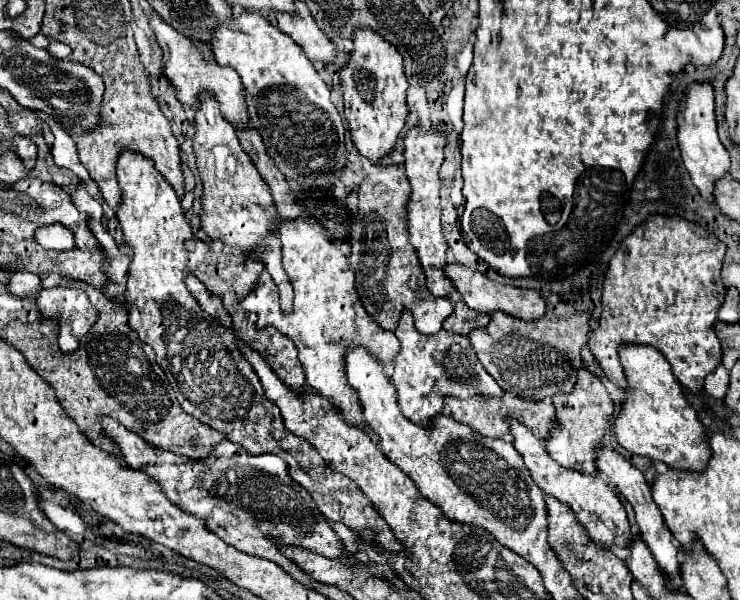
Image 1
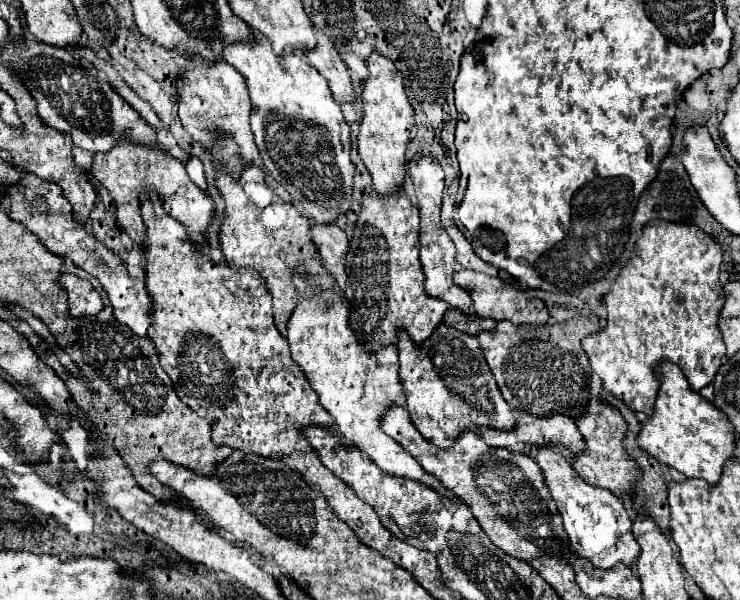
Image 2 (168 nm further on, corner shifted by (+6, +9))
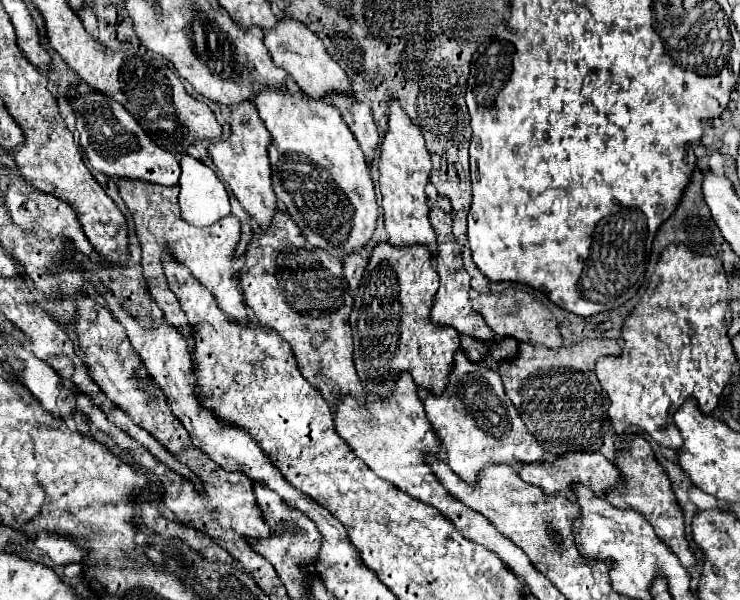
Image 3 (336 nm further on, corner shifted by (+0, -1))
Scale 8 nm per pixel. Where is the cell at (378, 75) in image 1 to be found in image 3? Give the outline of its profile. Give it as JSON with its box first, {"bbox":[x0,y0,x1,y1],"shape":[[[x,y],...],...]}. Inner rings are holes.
{"bbox":[380,101,436,257],"shape":[[[390,101],[388,115],[390,129],[384,135],[380,145],[380,191],[382,191],[382,209],[388,243],[394,247],[410,247],[410,245],[426,245],[430,247],[432,257],[436,257],[434,249],[434,229],[428,221],[428,197],[424,193],[426,183],[430,181],[432,161],[424,147],[422,131],[412,125],[408,115],[402,111],[398,101]]]}

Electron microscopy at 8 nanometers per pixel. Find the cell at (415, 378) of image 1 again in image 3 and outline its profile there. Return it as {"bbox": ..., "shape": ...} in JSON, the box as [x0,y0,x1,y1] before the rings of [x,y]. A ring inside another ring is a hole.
{"bbox":[420,351,546,485],"shape":[[[464,351],[456,353],[448,389],[440,397],[420,389],[420,399],[442,441],[446,463],[456,475],[460,475],[462,481],[474,485],[480,471],[490,463],[504,463],[514,469],[526,463],[546,463],[544,449],[528,433],[520,413],[506,397],[498,371],[468,363],[468,359],[464,359]]]}

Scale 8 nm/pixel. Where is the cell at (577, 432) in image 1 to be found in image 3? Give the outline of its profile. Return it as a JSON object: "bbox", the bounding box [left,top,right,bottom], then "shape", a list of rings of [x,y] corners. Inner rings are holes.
{"bbox":[606,435,696,571],"shape":[[[634,435],[632,441],[630,441],[630,447],[618,451],[616,467],[624,475],[624,483],[628,483],[628,487],[624,487],[624,491],[608,491],[606,501],[612,503],[618,509],[634,509],[640,515],[644,515],[652,523],[656,535],[668,547],[674,549],[674,553],[682,561],[682,565],[690,571],[696,565],[696,559],[694,559],[694,553],[692,553],[692,549],[688,545],[688,539],[686,539],[684,513],[682,513],[682,507],[676,501],[676,495],[672,491],[672,485],[670,485],[670,479],[664,471],[664,467],[656,461],[656,457],[650,449],[650,443],[644,437]]]}

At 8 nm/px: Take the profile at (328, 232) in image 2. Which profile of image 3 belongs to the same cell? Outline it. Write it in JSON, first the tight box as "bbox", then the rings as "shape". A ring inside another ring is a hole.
{"bbox":[344,253,368,289],"shape":[[[358,253],[350,255],[350,257],[344,261],[344,277],[348,279],[348,283],[350,283],[352,289],[358,289],[366,265],[368,265],[368,261],[366,261],[364,257],[360,257]]]}

